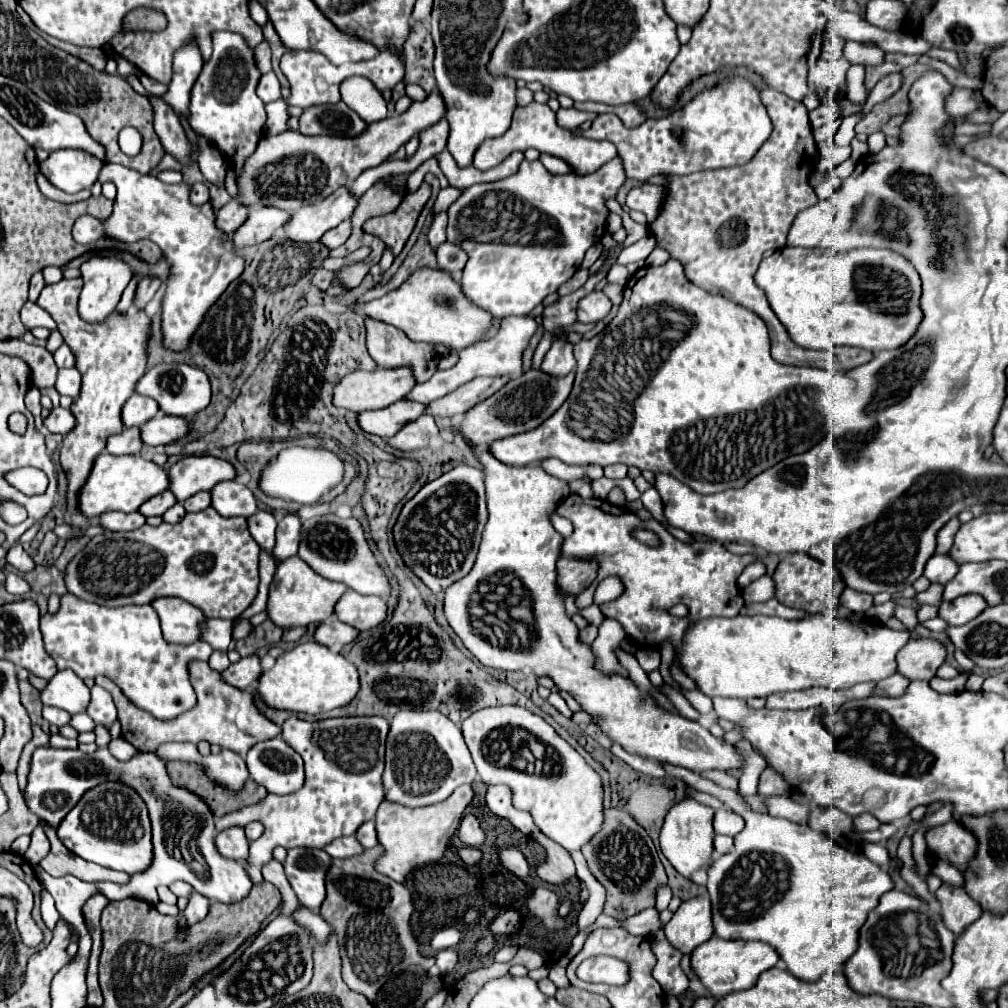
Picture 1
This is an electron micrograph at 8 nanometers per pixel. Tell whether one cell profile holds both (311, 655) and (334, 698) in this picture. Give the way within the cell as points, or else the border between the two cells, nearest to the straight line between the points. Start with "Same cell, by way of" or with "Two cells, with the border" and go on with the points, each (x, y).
Same cell, by way of (316, 681)

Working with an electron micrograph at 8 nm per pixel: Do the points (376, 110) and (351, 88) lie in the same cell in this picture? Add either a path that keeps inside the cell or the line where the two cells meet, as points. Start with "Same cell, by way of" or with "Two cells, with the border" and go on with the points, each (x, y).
Same cell, by way of (360, 104)

